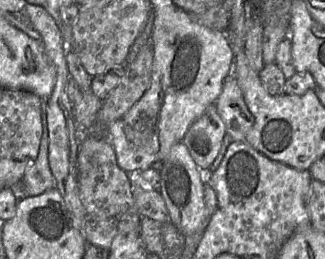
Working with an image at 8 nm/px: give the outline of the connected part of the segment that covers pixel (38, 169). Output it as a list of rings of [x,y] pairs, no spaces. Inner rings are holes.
[[[47,97],[41,98],[42,138],[38,156],[25,171],[22,182],[24,196],[40,195],[56,188],[56,181],[49,165],[49,135],[47,121]]]

